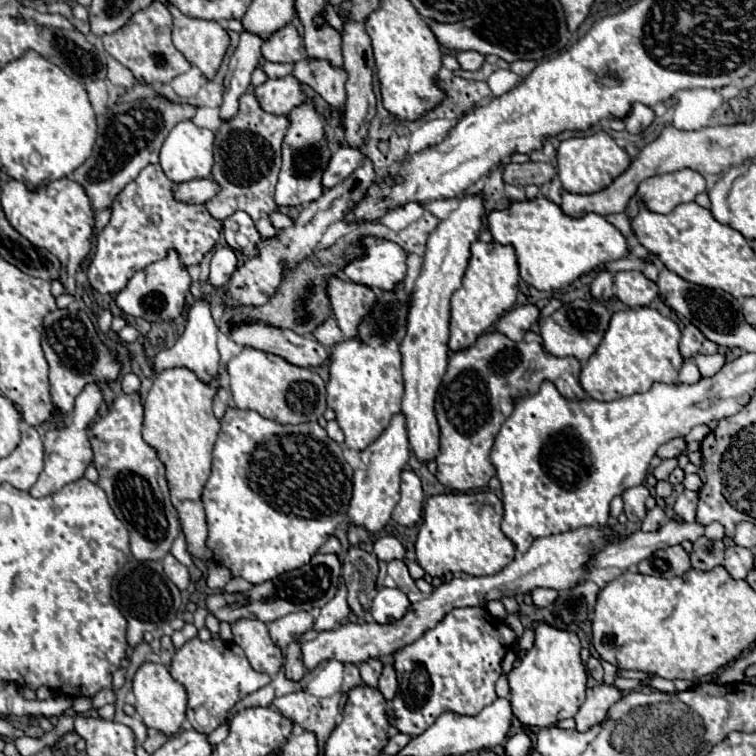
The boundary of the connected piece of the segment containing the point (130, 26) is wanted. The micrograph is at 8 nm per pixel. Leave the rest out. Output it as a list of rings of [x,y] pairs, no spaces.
[[[153,1],[147,9],[141,9],[137,13],[131,15],[129,23],[123,25],[121,29],[117,29],[111,35],[103,35],[103,45],[105,51],[117,59],[119,63],[123,63],[141,83],[169,83],[173,77],[185,73],[187,69],[191,69],[191,65],[187,65],[187,61],[183,61],[183,55],[173,47],[171,43],[171,13],[167,11],[167,7],[163,3]]]

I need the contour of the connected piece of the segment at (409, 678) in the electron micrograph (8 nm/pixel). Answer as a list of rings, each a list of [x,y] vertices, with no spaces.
[[[483,607],[453,609],[447,613],[433,629],[423,633],[417,641],[405,645],[393,655],[393,667],[397,671],[399,689],[393,697],[395,727],[407,735],[419,735],[435,723],[435,719],[445,711],[455,711],[459,715],[475,715],[479,709],[495,701],[495,681],[501,675],[501,661],[515,643],[515,631],[505,625],[503,619],[493,619],[493,615]]]

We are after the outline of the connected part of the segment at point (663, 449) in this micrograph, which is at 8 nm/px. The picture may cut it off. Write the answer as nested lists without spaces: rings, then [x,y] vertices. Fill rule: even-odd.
[[[671,439],[671,441],[667,441],[665,445],[661,445],[661,447],[657,449],[657,455],[659,455],[661,459],[679,457],[679,455],[683,453],[683,449],[685,449],[685,439]]]

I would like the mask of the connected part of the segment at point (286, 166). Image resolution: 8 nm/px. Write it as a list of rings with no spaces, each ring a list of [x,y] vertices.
[[[307,99],[303,113],[299,117],[289,117],[289,127],[283,139],[283,165],[273,195],[277,207],[297,207],[319,199],[325,191],[321,177],[329,165],[329,159],[331,159],[331,149],[325,123],[317,115],[313,101]]]

